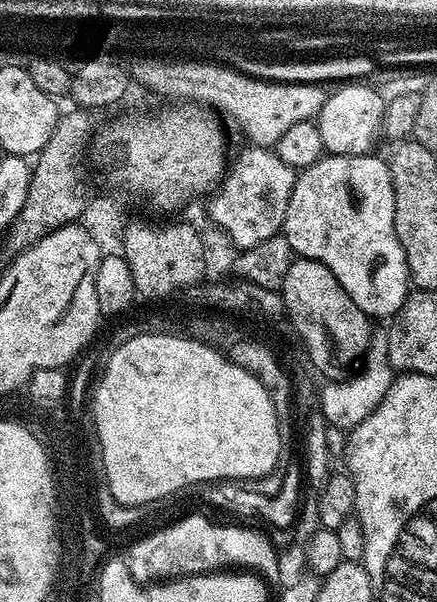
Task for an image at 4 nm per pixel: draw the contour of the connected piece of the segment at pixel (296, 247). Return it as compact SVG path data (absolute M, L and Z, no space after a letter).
M375 153L366 155L324 154L322 159L298 172L289 197L288 212L282 228L292 252L296 256L312 259L329 269L333 277L353 297L353 301L369 317L386 320L395 315L405 301L409 290L405 249L397 241L393 217L393 181L386 158L378 159Z

